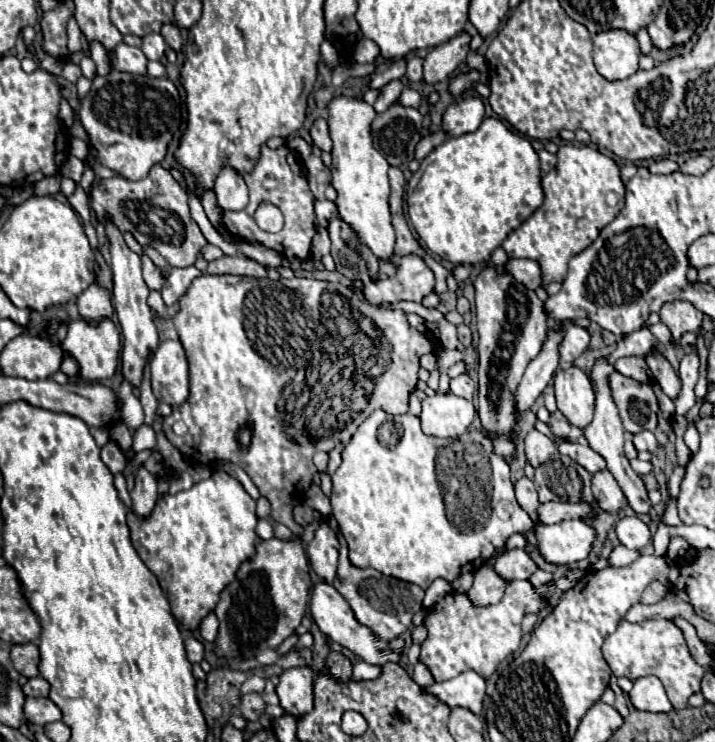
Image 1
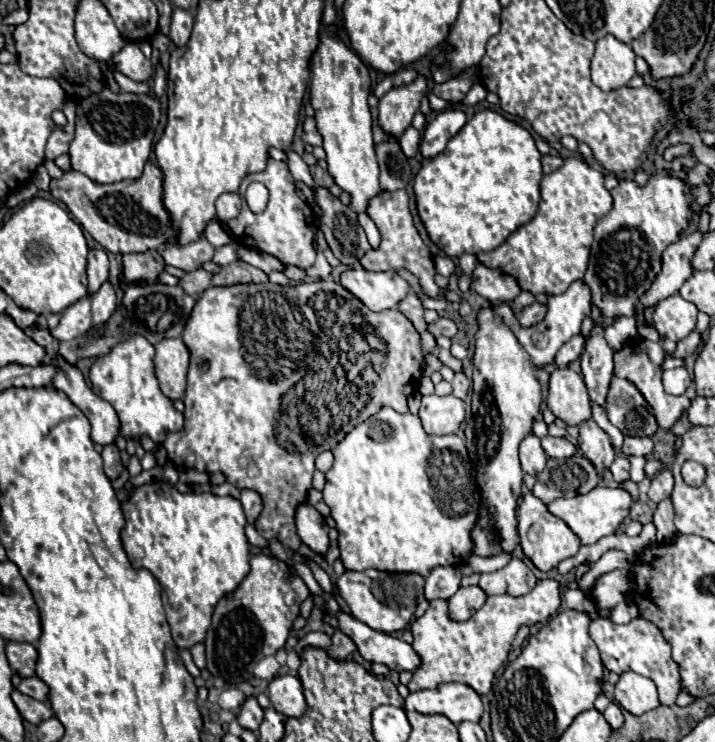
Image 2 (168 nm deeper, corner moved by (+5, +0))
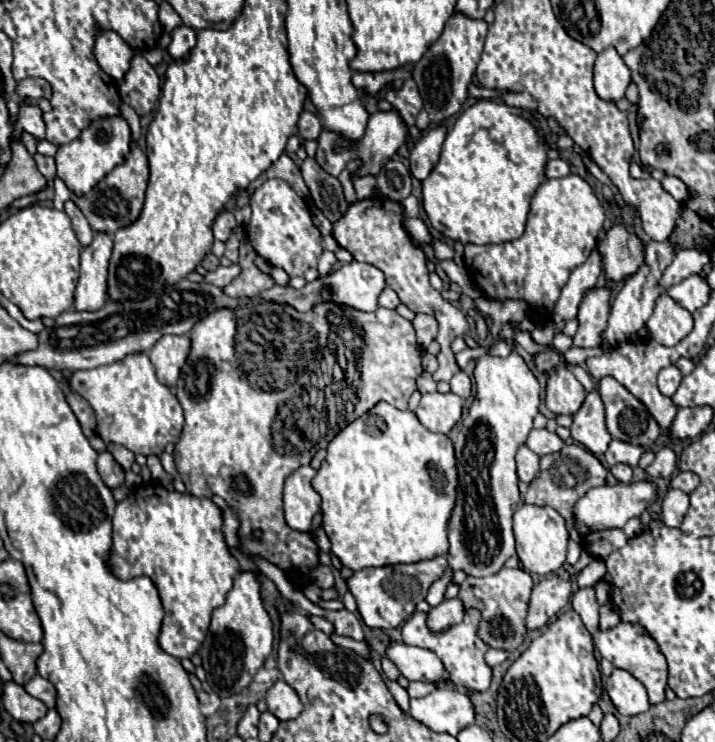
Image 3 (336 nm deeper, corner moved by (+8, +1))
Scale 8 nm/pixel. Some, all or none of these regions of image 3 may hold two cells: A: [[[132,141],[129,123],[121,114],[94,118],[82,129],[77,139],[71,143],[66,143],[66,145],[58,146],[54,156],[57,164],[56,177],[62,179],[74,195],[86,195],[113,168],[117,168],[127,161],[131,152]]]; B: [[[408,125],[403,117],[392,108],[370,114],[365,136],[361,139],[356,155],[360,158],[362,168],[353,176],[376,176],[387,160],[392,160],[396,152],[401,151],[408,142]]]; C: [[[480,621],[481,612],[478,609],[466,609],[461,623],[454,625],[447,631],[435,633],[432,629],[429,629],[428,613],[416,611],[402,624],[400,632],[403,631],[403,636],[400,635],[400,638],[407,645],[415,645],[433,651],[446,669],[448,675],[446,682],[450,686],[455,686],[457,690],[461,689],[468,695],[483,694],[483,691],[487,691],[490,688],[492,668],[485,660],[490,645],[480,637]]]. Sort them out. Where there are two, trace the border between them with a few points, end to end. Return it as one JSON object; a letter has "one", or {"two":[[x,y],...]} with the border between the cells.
{"A":"one","B":"one","C":"one"}

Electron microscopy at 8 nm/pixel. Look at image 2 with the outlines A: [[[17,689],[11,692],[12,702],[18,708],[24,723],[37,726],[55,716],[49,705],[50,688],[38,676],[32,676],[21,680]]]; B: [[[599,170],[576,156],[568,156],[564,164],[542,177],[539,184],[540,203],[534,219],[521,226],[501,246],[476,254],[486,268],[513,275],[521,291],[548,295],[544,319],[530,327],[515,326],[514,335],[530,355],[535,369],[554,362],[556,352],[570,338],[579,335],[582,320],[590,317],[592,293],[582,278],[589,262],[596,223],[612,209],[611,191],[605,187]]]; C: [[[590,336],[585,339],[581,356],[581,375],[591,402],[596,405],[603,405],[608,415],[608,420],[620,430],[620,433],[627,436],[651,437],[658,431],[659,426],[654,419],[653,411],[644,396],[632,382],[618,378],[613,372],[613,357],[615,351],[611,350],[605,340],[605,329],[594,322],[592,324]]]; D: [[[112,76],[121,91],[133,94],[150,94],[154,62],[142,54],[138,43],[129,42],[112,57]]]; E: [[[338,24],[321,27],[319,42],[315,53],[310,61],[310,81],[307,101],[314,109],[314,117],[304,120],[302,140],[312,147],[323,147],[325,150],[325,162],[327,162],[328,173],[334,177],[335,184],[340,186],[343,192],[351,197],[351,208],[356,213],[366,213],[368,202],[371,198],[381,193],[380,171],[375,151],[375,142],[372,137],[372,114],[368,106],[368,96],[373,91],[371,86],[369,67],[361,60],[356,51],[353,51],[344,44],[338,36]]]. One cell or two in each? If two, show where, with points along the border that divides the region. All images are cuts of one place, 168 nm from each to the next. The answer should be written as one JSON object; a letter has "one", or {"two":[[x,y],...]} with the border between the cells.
{"A":{"two":[[16,689],[32,697],[48,703]]},"B":{"two":[[581,279],[576,279],[562,293],[548,296]]},"C":{"two":[[614,374],[609,382],[604,405]]},"D":{"two":[[113,70],[119,70],[135,81],[147,80],[149,82]]},"E":{"two":[[313,117],[318,132],[323,146]]}}

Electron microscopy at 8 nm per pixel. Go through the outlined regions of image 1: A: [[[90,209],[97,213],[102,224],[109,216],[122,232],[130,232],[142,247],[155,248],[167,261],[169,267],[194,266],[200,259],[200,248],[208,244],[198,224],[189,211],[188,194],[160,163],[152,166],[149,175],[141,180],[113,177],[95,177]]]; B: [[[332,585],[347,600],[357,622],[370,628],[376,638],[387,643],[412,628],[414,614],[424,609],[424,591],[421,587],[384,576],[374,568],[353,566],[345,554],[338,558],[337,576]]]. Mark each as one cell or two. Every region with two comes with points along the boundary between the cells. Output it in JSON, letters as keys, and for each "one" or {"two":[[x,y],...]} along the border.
{"A":"one","B":"one"}

